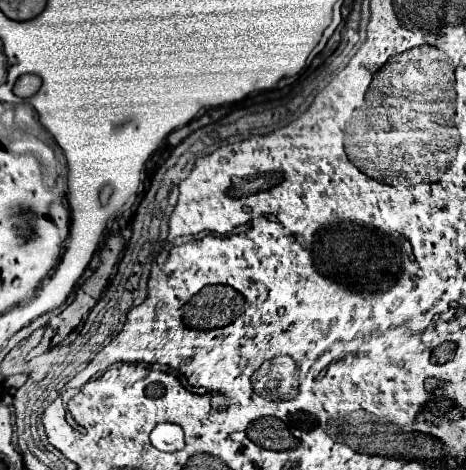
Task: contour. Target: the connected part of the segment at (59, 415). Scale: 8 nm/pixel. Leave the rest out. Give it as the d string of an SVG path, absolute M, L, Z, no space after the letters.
M57 397L43 413L43 427L47 433L47 441L57 449L65 449L65 453L73 453L73 449L69 449L69 445L73 445L73 441L69 441L69 437L65 437L65 433L73 433L73 429L69 429L69 425L65 425L65 407L61 403L61 397Z

